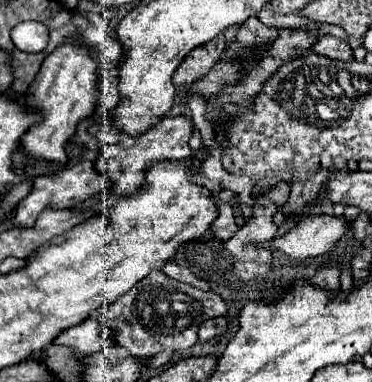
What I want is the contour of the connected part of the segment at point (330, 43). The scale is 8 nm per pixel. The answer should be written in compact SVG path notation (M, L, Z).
M322 35L318 37L318 41L314 43L314 51L320 55L326 55L330 59L338 59L338 61L354 61L352 55L352 47L348 41L340 41L332 35Z

